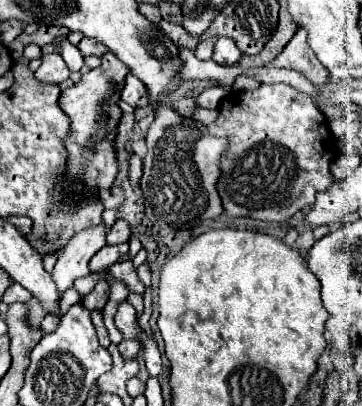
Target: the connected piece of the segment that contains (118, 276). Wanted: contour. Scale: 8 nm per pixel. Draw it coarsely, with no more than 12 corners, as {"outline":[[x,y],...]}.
{"outline":[[132,261],[110,269],[108,285],[120,281],[130,293],[144,293]]}

